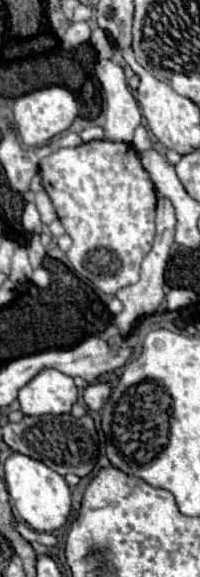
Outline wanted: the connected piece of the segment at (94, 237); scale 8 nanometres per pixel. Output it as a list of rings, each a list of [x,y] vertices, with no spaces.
[[[94,140],[76,148],[62,148],[42,158],[40,164],[46,192],[56,208],[62,226],[72,238],[72,248],[66,252],[66,256],[72,262],[74,270],[106,294],[114,294],[124,286],[136,284],[140,262],[152,248],[156,218],[156,196],[152,190],[152,182],[146,170],[140,166],[136,150],[124,142]]]

